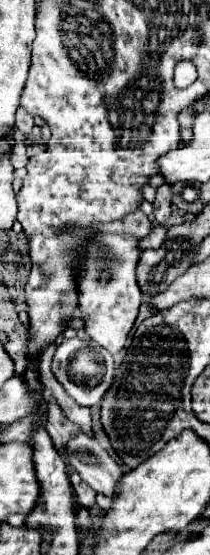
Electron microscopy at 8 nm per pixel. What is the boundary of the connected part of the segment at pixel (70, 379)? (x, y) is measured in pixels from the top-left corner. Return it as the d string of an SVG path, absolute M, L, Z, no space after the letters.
M65 339L53 355L53 373L69 397L81 407L93 407L101 401L113 381L113 369L75 369L71 359L85 343L81 339Z

